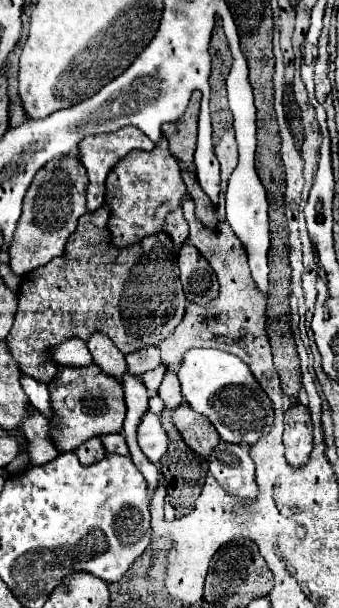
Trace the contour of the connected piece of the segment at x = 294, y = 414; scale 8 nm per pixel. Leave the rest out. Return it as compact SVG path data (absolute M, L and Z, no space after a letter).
M299 401L285 411L283 443L285 443L285 457L291 463L295 465L307 463L309 453L313 449L313 421L309 409Z

